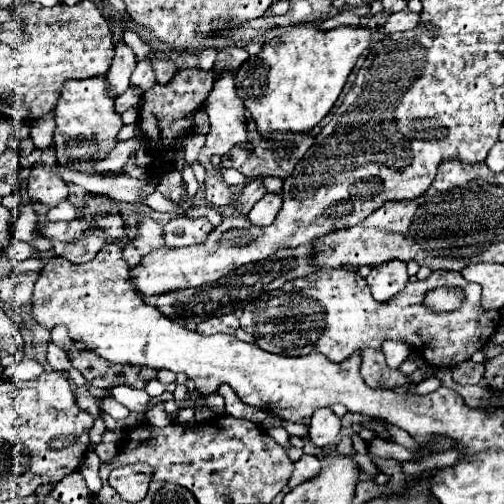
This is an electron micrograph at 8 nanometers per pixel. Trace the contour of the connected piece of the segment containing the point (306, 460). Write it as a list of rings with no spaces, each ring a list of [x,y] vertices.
[[[301,456],[297,462],[293,462],[293,476],[289,480],[289,488],[299,486],[301,482],[317,476],[321,472],[321,462],[317,456]]]

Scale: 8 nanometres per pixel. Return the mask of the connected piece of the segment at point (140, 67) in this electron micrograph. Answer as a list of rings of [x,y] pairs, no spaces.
[[[149,58],[137,62],[135,72],[131,76],[131,84],[139,86],[143,92],[147,90],[147,86],[151,86],[155,82],[155,70],[153,70],[153,62]]]

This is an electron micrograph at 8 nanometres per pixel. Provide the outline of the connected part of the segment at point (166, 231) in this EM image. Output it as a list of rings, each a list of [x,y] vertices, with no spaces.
[[[179,216],[163,226],[163,240],[167,246],[189,246],[193,242],[203,242],[207,230],[213,230],[207,218]]]

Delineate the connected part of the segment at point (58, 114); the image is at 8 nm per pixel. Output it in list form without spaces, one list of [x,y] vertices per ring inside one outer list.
[[[83,78],[67,80],[61,98],[55,108],[55,148],[57,162],[67,170],[95,172],[93,166],[107,158],[117,146],[117,134],[123,126],[121,116],[115,112],[115,98],[109,94],[105,78]]]

